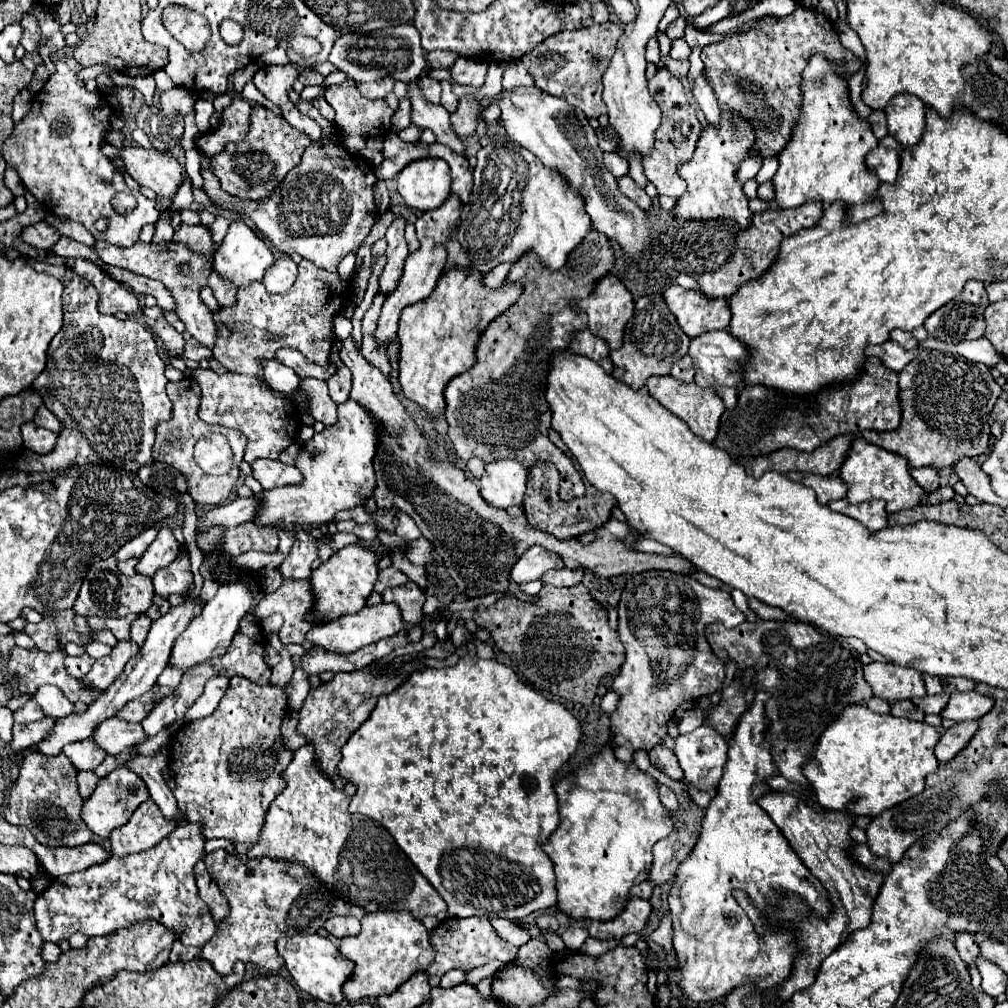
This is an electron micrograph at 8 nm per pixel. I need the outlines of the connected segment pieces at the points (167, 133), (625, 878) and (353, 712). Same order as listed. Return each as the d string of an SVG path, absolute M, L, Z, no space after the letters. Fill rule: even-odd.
M174 87L160 93L160 109L150 117L152 139L172 149L184 133L184 115L194 111L196 97L192 91Z
M608 741L604 747L600 747L600 751L596 755L590 755L586 763L582 763L578 769L574 769L572 773L566 773L558 783L556 783L556 797L558 797L558 811L560 811L560 823L556 827L556 831L550 837L550 843L544 845L544 851L548 853L548 857L554 861L554 871L556 871L556 889L558 889L558 907L560 911L568 913L574 919L596 919L596 921L608 921L614 919L618 913L624 911L626 907L626 895L630 891L632 885L640 883L636 881L646 869L650 869L652 863L652 847L656 841L668 837L668 833L672 833L674 823L670 819L670 813L666 811L666 807L660 803L660 795L658 795L658 781L654 777L650 777L648 773L640 771L634 763L626 765L624 761L618 761L614 757L614 743Z
M368 665L358 671L350 673L338 673L332 681L322 683L318 689L310 689L302 709L298 711L300 721L298 721L298 733L306 737L306 743L314 745L314 761L316 767L330 777L334 787L344 785L346 781L338 777L336 765L340 761L340 747L350 739L354 729L358 729L374 709L376 701L380 695L386 695L394 691L400 683L406 681L404 675L396 675L398 671L376 671L376 665ZM338 743L338 745L336 745Z

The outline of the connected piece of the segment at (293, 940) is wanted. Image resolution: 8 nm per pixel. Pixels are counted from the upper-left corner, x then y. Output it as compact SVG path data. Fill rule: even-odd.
M294 935L294 937L280 937L276 943L278 955L284 959L284 965L288 973L292 975L292 981L310 997L320 999L324 1003L342 1003L342 985L352 975L354 963L344 959L338 951L338 947L320 935Z

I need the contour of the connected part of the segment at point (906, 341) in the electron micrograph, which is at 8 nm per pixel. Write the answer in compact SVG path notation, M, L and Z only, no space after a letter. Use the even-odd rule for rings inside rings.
M894 329L890 333L890 339L892 341L898 341L898 345L902 345L902 349L914 349L918 345L918 341L912 337L912 333L908 331L900 331L900 329Z

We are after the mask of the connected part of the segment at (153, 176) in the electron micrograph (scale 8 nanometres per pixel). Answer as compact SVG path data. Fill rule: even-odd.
M122 147L120 157L130 177L162 199L174 195L176 187L182 183L182 165L170 151Z

